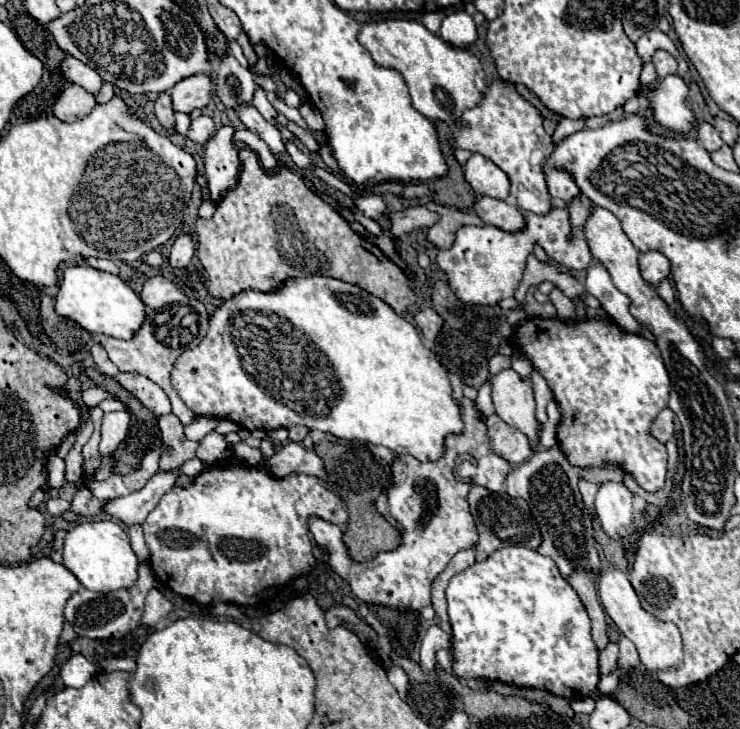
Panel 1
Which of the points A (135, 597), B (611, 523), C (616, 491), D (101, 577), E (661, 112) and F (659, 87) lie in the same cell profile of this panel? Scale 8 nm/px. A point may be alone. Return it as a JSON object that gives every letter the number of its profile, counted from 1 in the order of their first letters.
{"A":1,"B":2,"C":2,"D":3,"E":4,"F":4}

